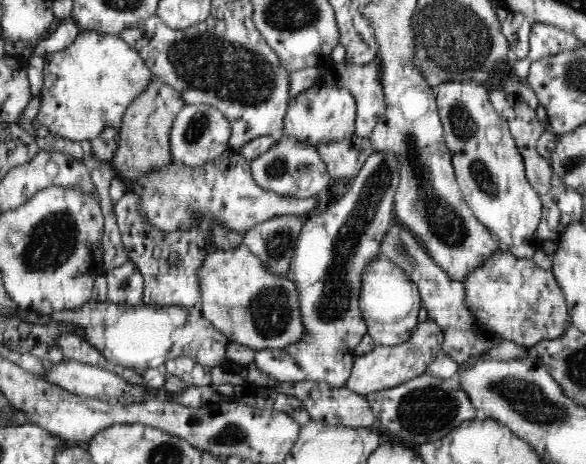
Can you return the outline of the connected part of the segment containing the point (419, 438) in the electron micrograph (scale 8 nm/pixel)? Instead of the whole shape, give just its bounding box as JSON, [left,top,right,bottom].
[366,373,480,447]

